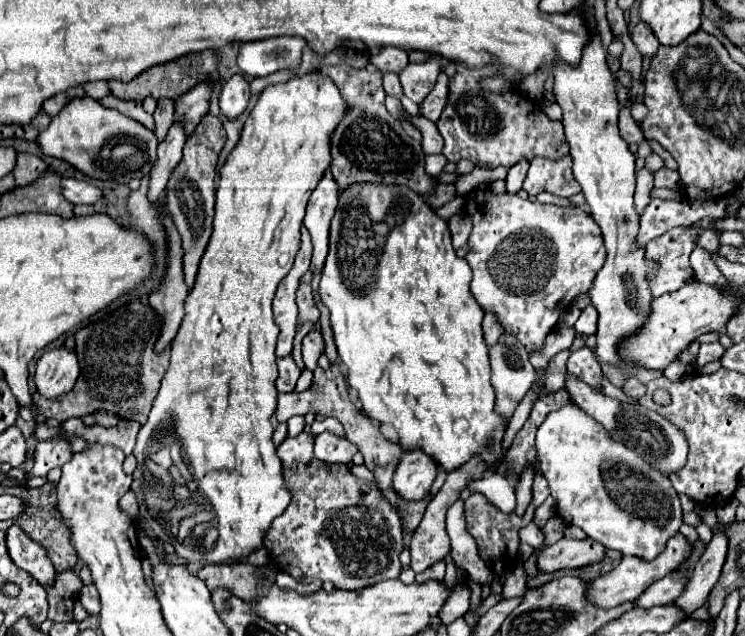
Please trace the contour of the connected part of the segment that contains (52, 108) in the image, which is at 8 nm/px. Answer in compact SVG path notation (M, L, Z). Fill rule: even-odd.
M59 94L59 96L53 96L53 98L49 98L45 104L43 104L43 110L49 114L49 116L57 116L61 110L63 110L63 106L69 102L71 98L67 96L67 94Z

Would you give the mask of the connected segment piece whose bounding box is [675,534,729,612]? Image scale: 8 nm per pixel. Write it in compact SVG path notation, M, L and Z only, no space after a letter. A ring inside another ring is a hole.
M713 534L713 540L709 542L707 550L695 564L693 576L689 578L689 584L685 592L675 600L681 608L687 608L687 612L695 612L699 606L705 604L711 588L719 580L719 572L723 568L723 560L727 556L727 536L725 534Z

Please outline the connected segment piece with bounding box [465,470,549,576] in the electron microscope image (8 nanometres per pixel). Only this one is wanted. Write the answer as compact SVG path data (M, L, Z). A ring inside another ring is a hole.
M535 470L535 480L533 480L533 498L531 504L527 506L523 516L517 516L515 512L501 512L493 502L489 502L483 494L475 492L465 500L465 518L467 518L467 530L469 534L475 538L477 546L479 546L479 556L485 560L485 564L493 570L495 576L505 574L509 568L513 568L513 564L517 562L517 550L519 550L519 530L523 526L527 526L533 520L535 510L545 502L545 498L549 496L549 488L547 488L547 480L543 480L543 476Z

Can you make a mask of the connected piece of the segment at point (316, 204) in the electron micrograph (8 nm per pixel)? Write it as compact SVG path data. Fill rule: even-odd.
M327 172L327 176L323 176L319 186L311 194L307 214L303 220L305 228L311 234L311 242L313 242L311 266L309 266L307 274L303 274L301 278L301 282L305 284L311 284L315 272L323 272L327 250L329 250L327 248L329 222L331 222L331 216L335 214L335 204L337 204L337 184L335 184L331 172Z

